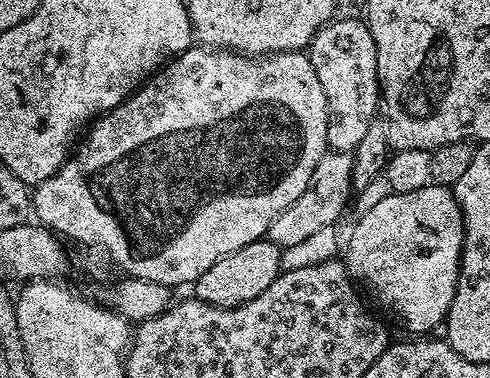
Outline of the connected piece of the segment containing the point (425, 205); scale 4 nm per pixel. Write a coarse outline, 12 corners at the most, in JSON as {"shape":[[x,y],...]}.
{"shape":[[452,188],[390,192],[343,245],[350,278],[413,335],[457,294]]}

